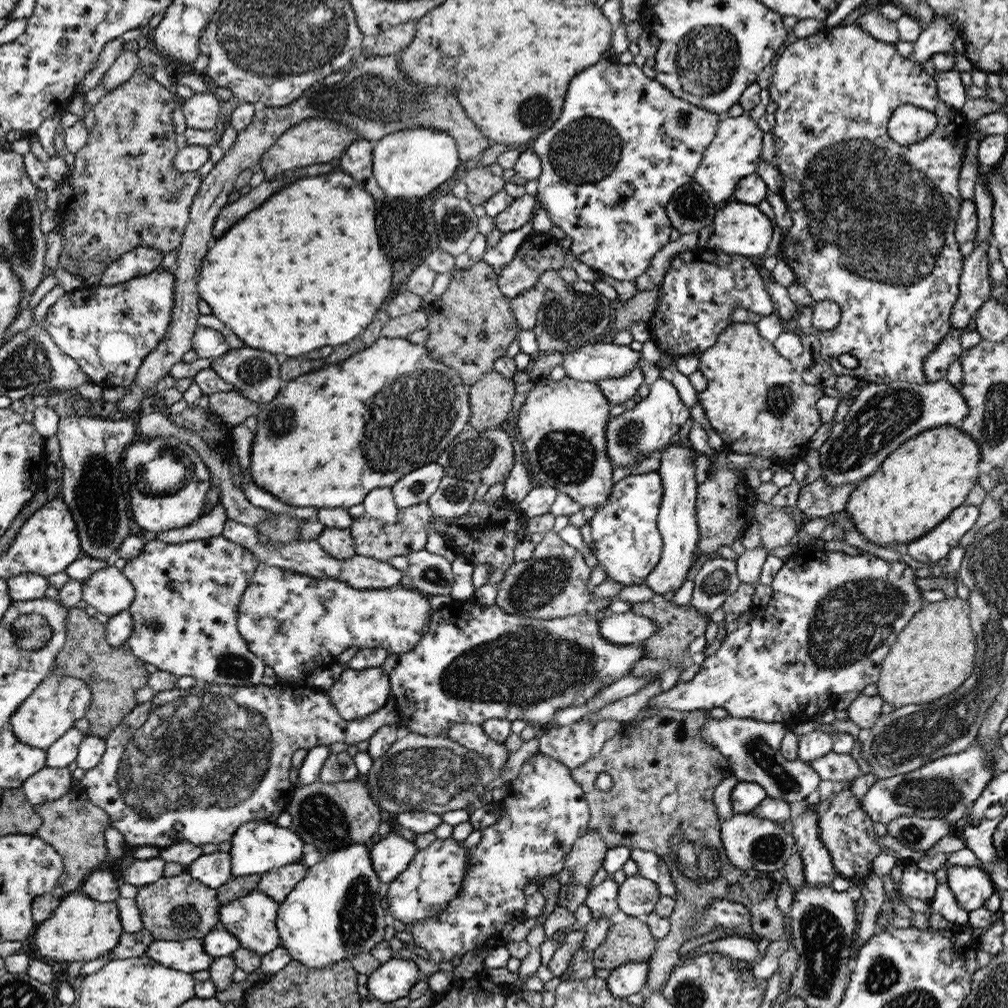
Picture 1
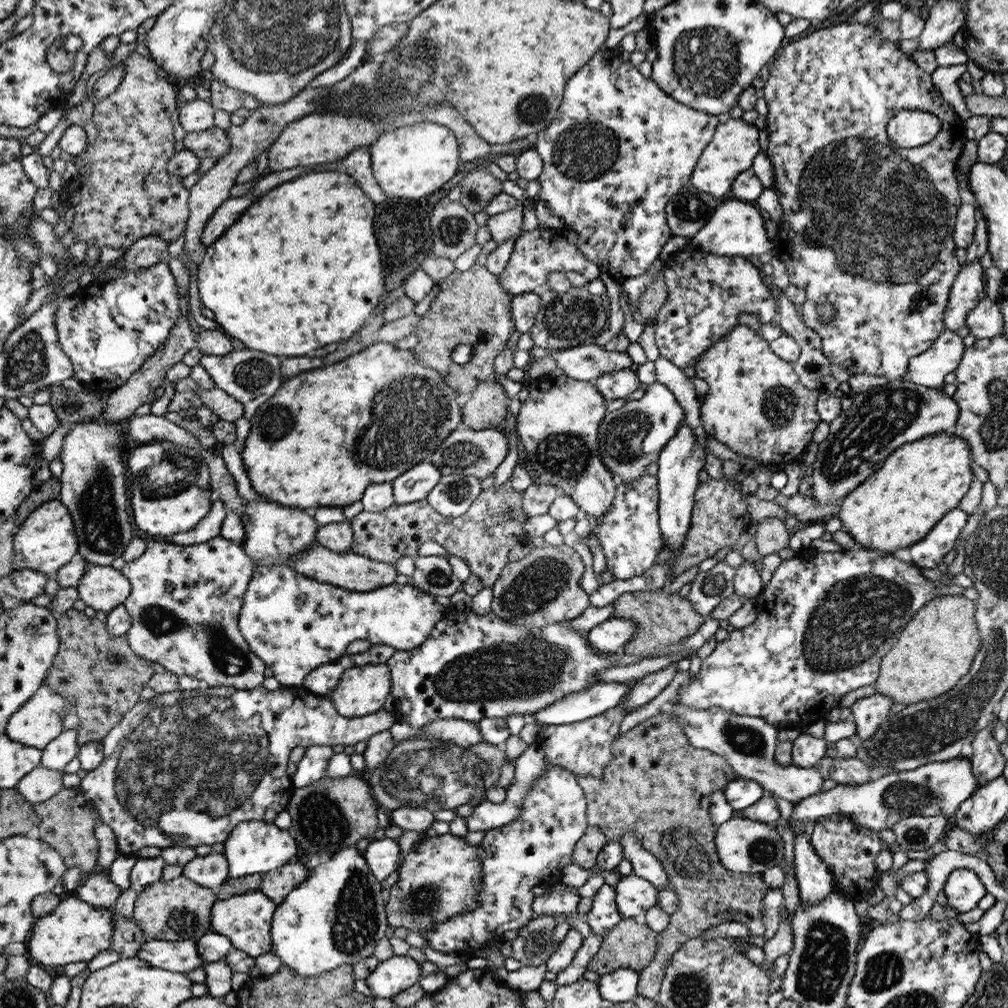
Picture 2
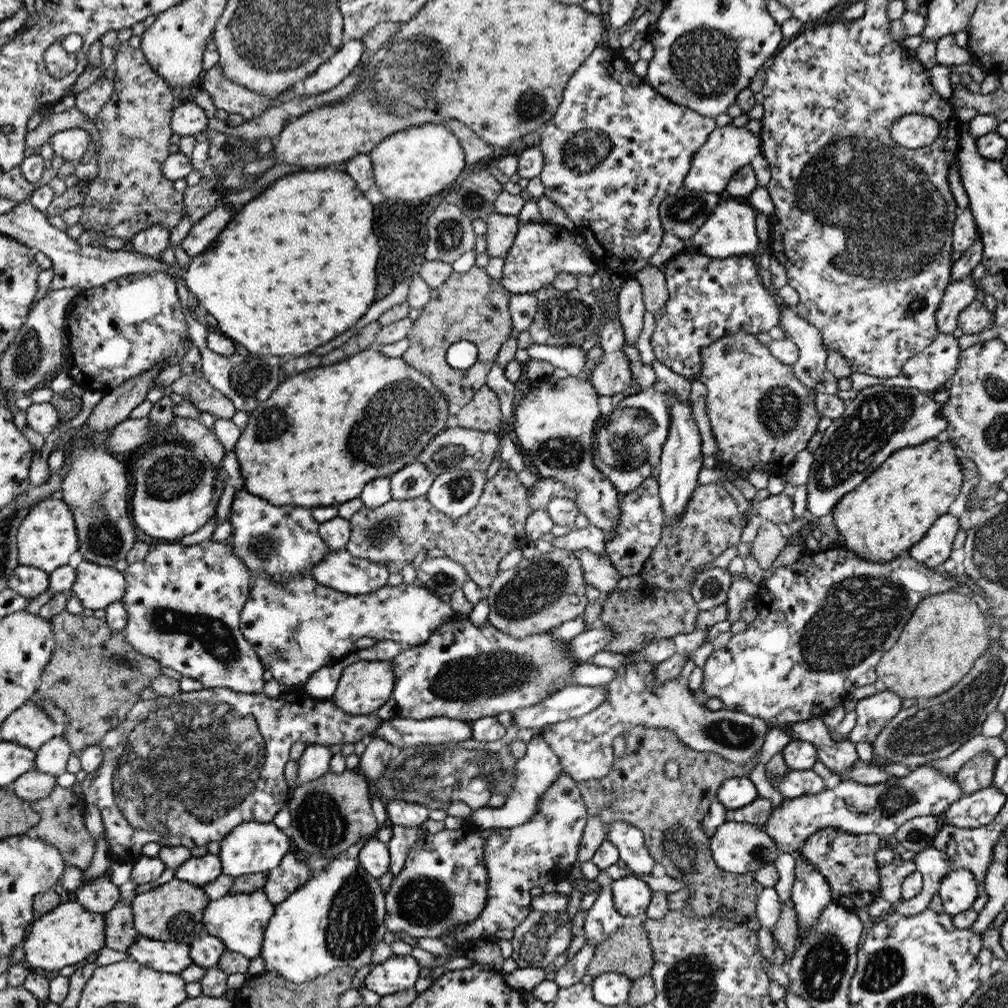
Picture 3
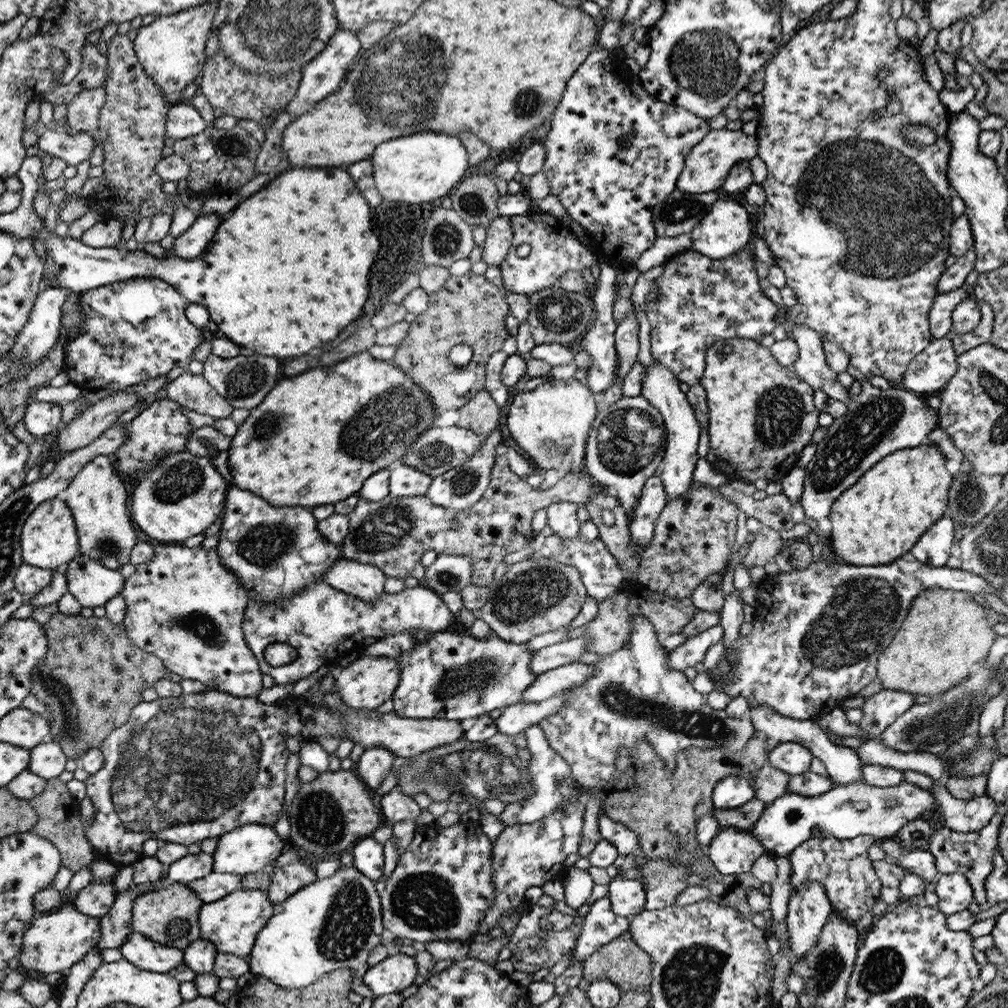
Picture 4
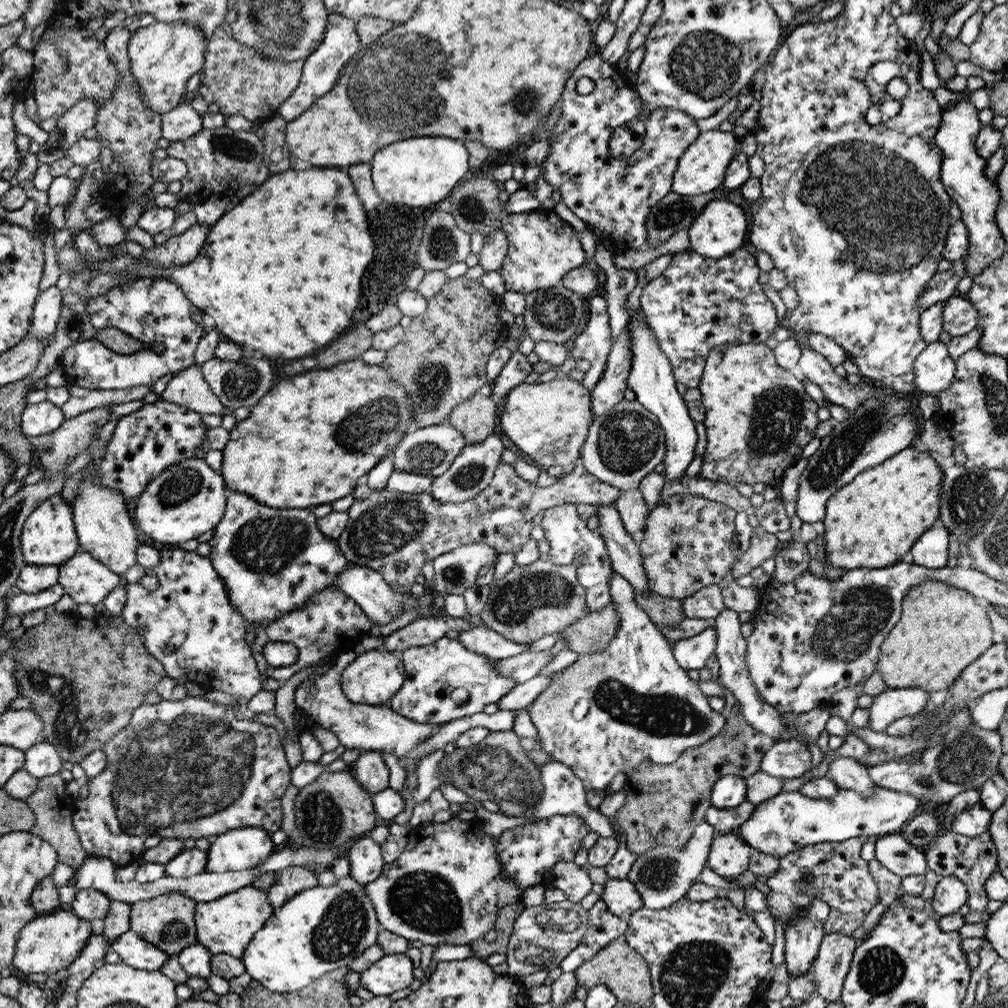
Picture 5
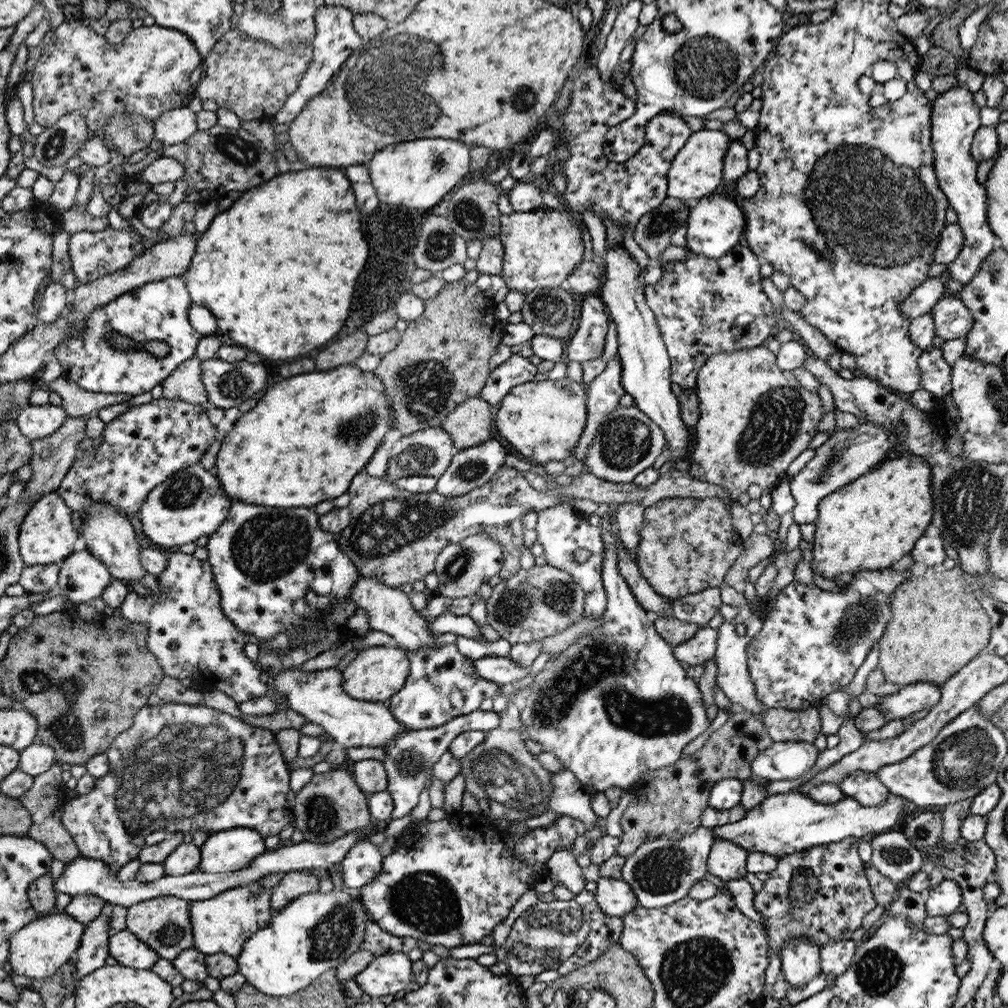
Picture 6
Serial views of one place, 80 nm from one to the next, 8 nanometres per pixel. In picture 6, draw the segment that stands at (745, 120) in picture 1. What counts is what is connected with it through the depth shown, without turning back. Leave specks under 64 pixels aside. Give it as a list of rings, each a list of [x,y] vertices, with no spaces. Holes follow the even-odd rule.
[[[701,129],[692,133],[668,169],[667,196],[691,201],[715,194],[723,180],[723,160],[730,139],[721,130]]]

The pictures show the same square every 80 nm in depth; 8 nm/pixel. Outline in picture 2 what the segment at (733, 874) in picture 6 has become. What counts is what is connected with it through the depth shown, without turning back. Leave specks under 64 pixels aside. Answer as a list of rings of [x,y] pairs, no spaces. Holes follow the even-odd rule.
[[[734,816],[716,827],[715,849],[724,868],[736,873],[761,874],[784,862],[784,840],[774,824],[756,822],[746,817]]]

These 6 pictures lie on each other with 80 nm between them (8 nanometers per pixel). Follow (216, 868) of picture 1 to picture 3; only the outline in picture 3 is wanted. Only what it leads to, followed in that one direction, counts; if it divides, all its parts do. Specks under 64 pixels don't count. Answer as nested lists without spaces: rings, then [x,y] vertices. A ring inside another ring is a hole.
[[[208,852],[200,857],[190,857],[175,870],[175,879],[202,886],[214,882],[214,878],[218,880],[218,876],[224,874],[224,864],[218,855]]]

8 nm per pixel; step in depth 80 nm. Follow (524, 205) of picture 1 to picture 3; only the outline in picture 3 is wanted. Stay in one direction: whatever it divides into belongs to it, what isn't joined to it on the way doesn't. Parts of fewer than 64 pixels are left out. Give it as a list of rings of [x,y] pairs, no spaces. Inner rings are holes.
[[[498,214],[488,216],[487,220],[487,254],[492,258],[505,257],[507,251],[514,244],[514,239],[519,232],[518,216]]]

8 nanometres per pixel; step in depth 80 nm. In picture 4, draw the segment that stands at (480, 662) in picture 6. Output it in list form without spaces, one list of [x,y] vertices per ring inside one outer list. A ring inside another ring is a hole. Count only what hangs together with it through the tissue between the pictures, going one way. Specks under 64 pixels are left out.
[[[579,636],[571,640],[564,640],[550,646],[533,651],[529,668],[535,674],[541,674],[552,668],[573,663],[579,656],[587,652],[589,638]]]

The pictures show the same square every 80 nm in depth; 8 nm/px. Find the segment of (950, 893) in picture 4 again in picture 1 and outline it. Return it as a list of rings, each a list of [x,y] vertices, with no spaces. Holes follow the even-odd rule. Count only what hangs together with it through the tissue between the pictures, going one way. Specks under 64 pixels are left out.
[[[956,865],[946,868],[948,887],[962,910],[984,907],[984,902],[995,892],[995,884],[985,869]]]

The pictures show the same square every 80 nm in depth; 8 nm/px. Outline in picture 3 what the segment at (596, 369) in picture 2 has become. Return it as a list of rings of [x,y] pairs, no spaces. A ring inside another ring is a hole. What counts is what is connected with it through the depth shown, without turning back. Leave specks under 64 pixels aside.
[[[532,343],[527,348],[533,359],[547,360],[555,368],[564,368],[573,377],[579,377],[584,370],[586,355],[580,347],[563,347]]]

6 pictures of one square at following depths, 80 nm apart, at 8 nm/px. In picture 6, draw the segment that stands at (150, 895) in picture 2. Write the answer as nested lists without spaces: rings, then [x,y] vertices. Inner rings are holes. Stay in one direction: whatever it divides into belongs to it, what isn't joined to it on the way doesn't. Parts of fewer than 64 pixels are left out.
[[[159,896],[127,907],[126,926],[144,944],[155,949],[159,958],[174,960],[182,951],[194,946],[192,903],[177,896]]]

